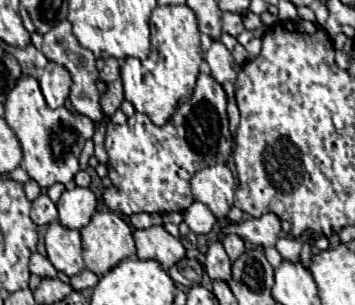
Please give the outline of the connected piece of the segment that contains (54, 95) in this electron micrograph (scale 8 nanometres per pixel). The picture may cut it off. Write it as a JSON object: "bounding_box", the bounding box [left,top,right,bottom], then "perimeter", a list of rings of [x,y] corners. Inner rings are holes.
{"bounding_box":[38,62,72,108],"perimeter":[[[48,62],[44,66],[38,82],[40,82],[40,90],[42,90],[50,108],[62,106],[70,94],[70,88],[72,88],[70,72],[64,66],[58,66],[56,62]]]}

